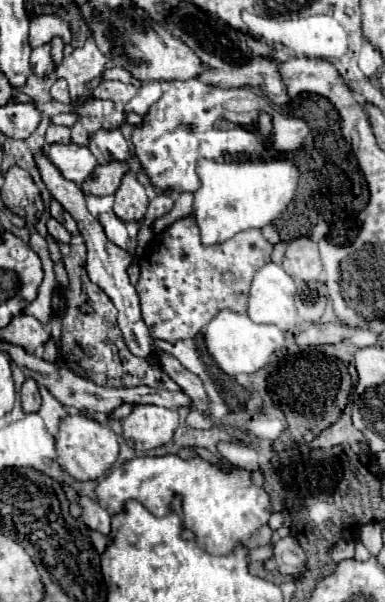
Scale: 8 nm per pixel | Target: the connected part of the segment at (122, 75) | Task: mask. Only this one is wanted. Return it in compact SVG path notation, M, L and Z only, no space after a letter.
M122 67L106 69L106 71L102 73L102 77L104 77L104 79L118 79L118 81L122 81L122 83L132 83L132 85L137 88L142 85L142 81L140 81L140 79L136 79L130 71L126 71L126 69L122 69Z

